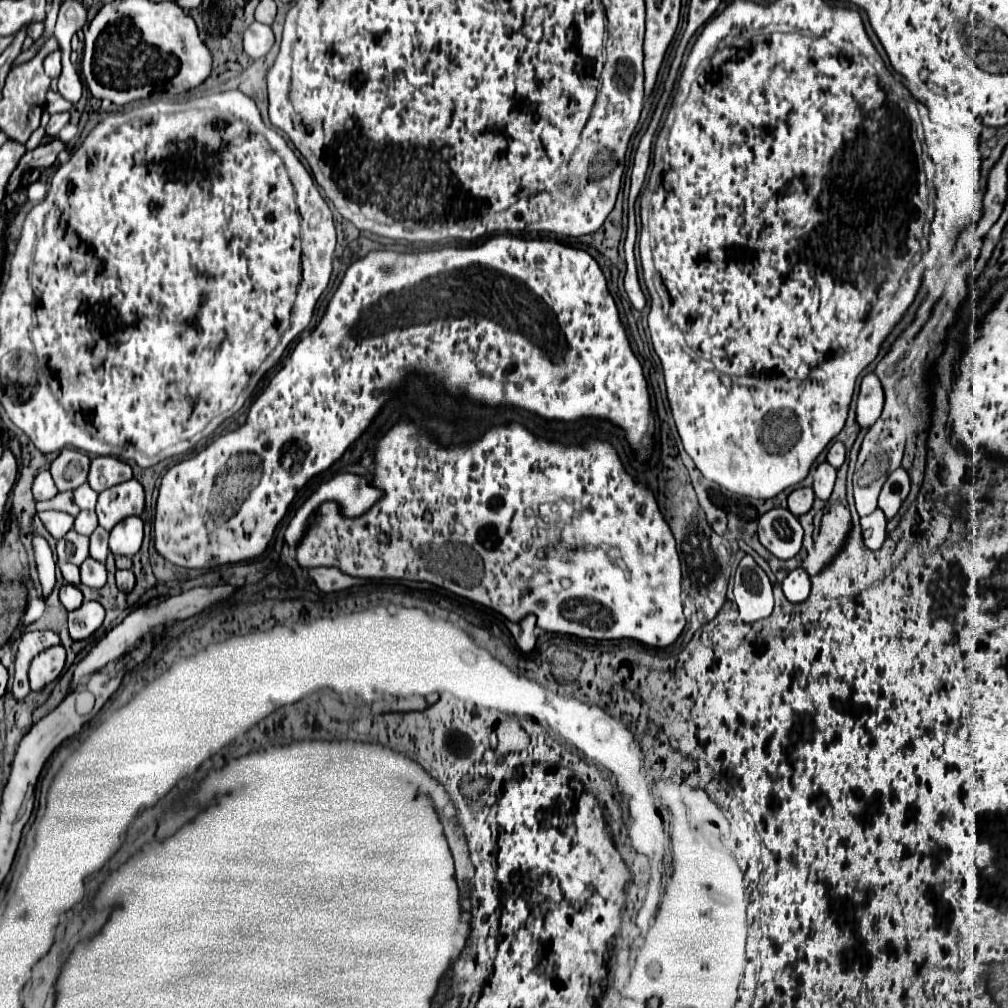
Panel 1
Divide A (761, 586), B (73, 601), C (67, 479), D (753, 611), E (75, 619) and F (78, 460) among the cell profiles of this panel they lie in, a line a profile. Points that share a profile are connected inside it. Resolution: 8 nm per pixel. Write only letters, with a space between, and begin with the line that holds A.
A D
B
C F
E

